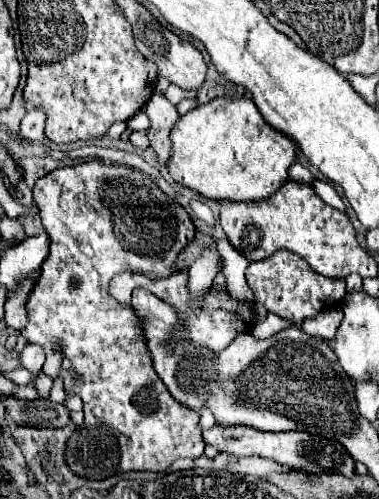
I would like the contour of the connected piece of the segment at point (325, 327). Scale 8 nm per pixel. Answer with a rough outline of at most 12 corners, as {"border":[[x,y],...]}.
{"border":[[325,308],[299,328],[333,342],[343,310]]}

